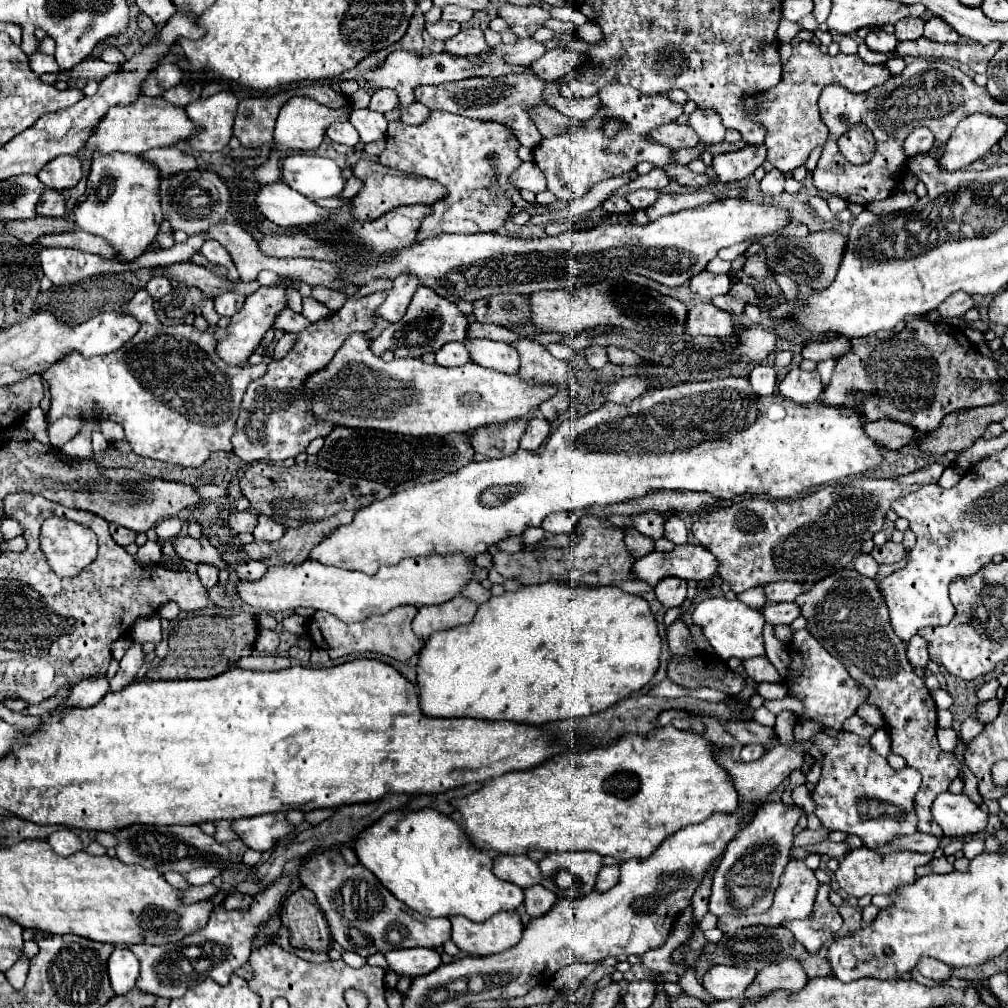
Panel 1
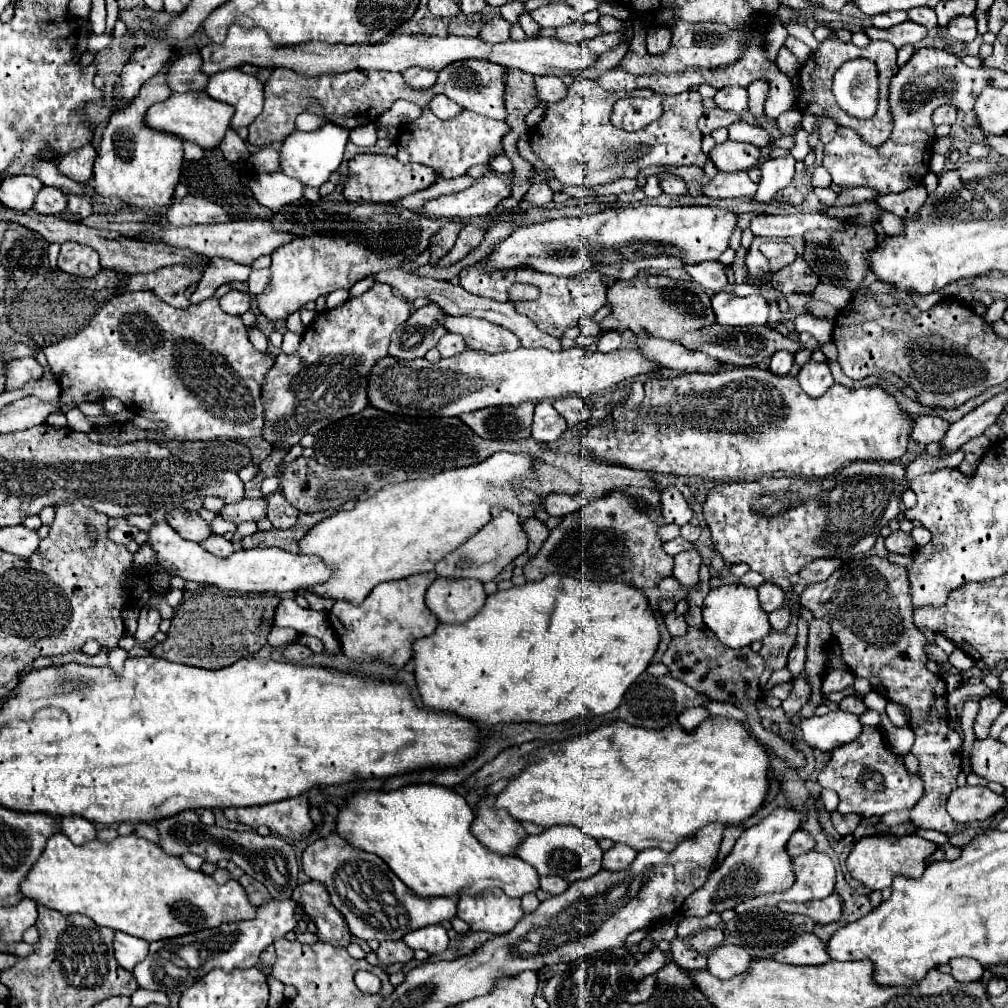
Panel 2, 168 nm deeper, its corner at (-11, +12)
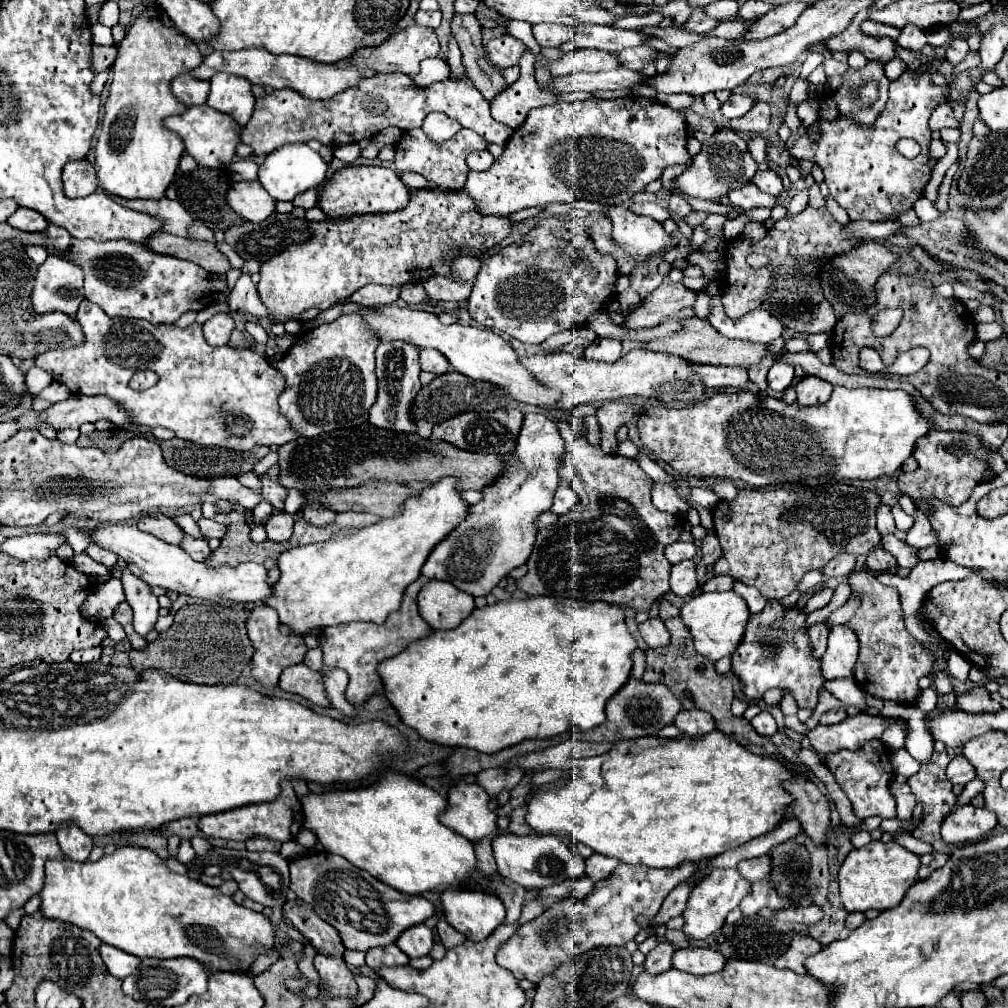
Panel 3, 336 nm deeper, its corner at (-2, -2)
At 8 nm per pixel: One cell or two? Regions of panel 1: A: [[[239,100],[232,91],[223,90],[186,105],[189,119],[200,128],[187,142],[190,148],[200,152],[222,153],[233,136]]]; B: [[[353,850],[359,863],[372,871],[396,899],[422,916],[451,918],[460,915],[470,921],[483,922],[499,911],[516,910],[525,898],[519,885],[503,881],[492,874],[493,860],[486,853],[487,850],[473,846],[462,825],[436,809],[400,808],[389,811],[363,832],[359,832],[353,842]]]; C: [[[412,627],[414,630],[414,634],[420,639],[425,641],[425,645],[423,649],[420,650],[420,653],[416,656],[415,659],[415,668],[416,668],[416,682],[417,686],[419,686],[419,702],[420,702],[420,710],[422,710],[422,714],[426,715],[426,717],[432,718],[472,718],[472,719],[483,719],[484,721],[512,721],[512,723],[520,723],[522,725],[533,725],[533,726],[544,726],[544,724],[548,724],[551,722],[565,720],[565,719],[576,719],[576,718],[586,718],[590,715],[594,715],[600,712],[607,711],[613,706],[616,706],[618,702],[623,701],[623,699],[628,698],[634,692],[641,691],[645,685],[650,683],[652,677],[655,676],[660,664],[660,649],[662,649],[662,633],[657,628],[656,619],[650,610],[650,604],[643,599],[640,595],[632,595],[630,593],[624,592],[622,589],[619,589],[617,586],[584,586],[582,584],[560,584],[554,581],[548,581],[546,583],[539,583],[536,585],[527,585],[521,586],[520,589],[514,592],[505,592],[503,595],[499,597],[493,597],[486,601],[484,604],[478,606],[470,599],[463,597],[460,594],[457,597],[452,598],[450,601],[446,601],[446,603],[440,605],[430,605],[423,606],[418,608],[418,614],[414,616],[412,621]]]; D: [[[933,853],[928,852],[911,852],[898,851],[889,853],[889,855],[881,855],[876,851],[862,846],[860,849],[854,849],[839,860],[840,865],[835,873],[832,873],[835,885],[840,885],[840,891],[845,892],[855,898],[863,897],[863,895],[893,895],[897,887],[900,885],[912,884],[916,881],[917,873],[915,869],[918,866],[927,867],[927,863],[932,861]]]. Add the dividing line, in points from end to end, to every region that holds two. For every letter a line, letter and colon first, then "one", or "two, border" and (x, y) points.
A: one
B: one
C: two, border (478, 606), (472, 620), (451, 628), (435, 631), (425, 642)
D: one

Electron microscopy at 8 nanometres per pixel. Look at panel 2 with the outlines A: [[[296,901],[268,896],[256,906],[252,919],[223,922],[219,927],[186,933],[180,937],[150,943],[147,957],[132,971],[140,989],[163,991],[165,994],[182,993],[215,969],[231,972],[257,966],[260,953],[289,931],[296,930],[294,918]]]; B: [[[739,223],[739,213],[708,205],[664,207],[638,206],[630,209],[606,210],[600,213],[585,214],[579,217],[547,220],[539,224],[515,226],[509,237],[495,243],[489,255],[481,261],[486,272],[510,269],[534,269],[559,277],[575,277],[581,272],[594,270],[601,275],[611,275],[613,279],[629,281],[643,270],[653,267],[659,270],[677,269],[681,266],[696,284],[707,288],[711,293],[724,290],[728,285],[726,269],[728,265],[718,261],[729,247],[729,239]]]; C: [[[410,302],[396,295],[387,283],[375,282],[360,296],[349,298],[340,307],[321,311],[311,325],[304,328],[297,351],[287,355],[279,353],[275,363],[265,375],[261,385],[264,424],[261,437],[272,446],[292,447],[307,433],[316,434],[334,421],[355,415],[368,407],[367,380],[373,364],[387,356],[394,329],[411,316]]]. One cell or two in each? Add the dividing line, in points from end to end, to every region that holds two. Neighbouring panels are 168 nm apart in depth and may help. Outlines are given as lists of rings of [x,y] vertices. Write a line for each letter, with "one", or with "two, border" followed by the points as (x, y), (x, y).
A: one
B: two, border (717, 260), (702, 260), (682, 266)
C: one

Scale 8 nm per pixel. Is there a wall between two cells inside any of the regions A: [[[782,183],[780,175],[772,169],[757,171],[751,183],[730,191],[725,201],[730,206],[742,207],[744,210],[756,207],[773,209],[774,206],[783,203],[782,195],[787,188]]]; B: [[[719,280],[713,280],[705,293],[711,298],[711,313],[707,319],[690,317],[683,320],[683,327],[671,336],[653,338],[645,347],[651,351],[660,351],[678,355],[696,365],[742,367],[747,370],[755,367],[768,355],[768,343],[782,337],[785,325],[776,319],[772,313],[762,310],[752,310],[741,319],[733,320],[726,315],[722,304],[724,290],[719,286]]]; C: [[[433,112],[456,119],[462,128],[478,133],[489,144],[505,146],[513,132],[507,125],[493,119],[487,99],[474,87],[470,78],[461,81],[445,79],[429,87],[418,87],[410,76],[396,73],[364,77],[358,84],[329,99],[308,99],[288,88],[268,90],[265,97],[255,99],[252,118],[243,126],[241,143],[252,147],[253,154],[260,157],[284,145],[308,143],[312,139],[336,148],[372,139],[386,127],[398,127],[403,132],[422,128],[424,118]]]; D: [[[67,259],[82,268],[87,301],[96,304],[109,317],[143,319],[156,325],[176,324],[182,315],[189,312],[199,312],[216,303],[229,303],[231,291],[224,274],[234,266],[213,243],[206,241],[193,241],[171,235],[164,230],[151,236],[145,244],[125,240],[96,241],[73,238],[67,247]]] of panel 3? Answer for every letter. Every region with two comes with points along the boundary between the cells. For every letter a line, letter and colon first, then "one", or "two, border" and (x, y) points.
A: two, border (751, 182), (763, 192), (781, 196)
B: two, border (706, 319), (721, 334), (727, 337), (761, 342), (765, 345)
C: one
D: two, border (144, 245), (156, 253), (190, 260), (208, 272), (223, 274)

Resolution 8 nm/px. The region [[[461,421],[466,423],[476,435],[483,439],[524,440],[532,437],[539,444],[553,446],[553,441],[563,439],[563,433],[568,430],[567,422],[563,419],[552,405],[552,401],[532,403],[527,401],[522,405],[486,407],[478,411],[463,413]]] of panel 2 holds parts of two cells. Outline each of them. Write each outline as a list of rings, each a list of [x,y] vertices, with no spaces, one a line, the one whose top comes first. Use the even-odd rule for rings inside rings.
[[[541,401],[535,404],[532,421],[532,438],[539,444],[553,446],[553,441],[563,439],[568,430],[567,422],[552,405],[552,401]]]
[[[527,401],[522,405],[486,407],[463,413],[461,421],[483,439],[524,440],[532,437],[532,421],[535,404]]]

